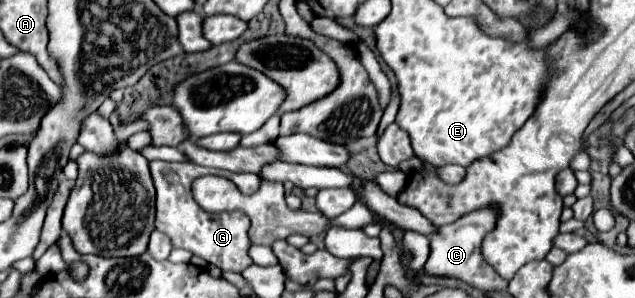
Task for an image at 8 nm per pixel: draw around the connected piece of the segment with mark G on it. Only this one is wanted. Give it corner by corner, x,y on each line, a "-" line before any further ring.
162,160
150,162
150,172
156,186
156,228
170,238
172,248
190,250
192,254
204,258
208,264
214,264
220,270
242,272
246,266
252,264
248,256
250,248
248,216
242,210
216,214
202,210
192,196
192,182
200,176
214,174
232,180
242,194
254,194
258,190
258,174
228,174
224,170
196,166
192,162
162,162

